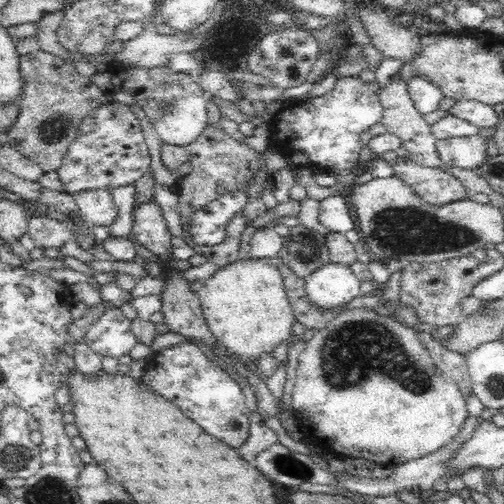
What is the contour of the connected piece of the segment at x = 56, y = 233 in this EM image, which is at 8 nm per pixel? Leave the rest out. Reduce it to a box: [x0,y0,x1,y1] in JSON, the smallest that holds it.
[28,216,74,248]

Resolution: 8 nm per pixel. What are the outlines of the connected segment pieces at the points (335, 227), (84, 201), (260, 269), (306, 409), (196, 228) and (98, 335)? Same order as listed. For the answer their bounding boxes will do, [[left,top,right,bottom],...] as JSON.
[[319,192,356,233],[72,190,118,226],[197,259,295,359],[292,308,469,466],[188,189,250,245],[84,307,137,358]]

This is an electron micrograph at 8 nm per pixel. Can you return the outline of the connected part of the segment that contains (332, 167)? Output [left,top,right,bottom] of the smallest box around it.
[270,75,383,180]

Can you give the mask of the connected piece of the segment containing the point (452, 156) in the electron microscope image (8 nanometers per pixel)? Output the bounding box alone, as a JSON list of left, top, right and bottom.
[436,134,493,172]

